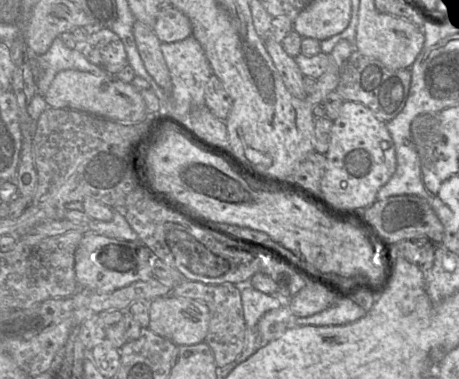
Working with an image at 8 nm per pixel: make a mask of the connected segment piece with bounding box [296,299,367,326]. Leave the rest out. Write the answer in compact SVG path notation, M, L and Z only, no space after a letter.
M340 299L340 301L321 312L307 317L297 317L296 325L345 325L363 318L366 314L367 311L352 299Z

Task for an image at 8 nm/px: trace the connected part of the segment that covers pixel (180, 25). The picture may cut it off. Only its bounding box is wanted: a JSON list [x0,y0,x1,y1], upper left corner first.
[152,5,192,43]

